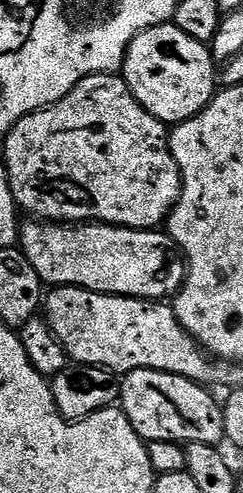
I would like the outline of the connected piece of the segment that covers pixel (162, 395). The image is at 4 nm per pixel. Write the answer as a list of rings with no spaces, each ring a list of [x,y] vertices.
[[[138,369],[122,378],[119,401],[123,414],[129,419],[133,431],[143,442],[178,441],[219,445],[223,436],[223,407],[211,398],[198,380],[165,371]]]

